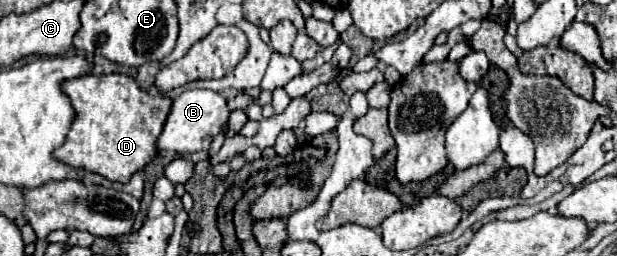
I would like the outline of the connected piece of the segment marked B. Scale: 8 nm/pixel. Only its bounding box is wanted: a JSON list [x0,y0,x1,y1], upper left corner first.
[156,90,228,156]

